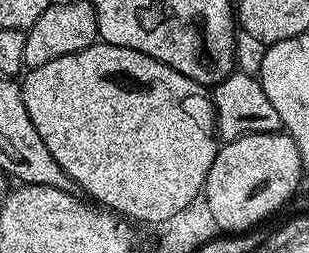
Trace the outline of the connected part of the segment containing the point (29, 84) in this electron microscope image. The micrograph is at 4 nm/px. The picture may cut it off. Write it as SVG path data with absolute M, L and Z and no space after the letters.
M96 43L85 47L85 51L73 51L73 55L61 55L61 59L53 59L53 63L44 63L43 66L30 70L22 78L21 88L25 111L29 111L29 119L33 119L33 127L37 127L37 135L41 135L41 139L45 139L45 147L49 147L53 159L57 159L59 166L71 176L72 182L78 188L80 185L88 193L86 196L102 208L110 209L112 213L122 215L135 223L152 221L152 226L158 227L163 220L172 218L177 211L184 210L189 203L193 203L195 198L204 192L209 167L213 167L213 159L219 153L220 147L215 132L215 106L204 86L173 71L173 67L169 67L141 51L133 51L129 47Z

